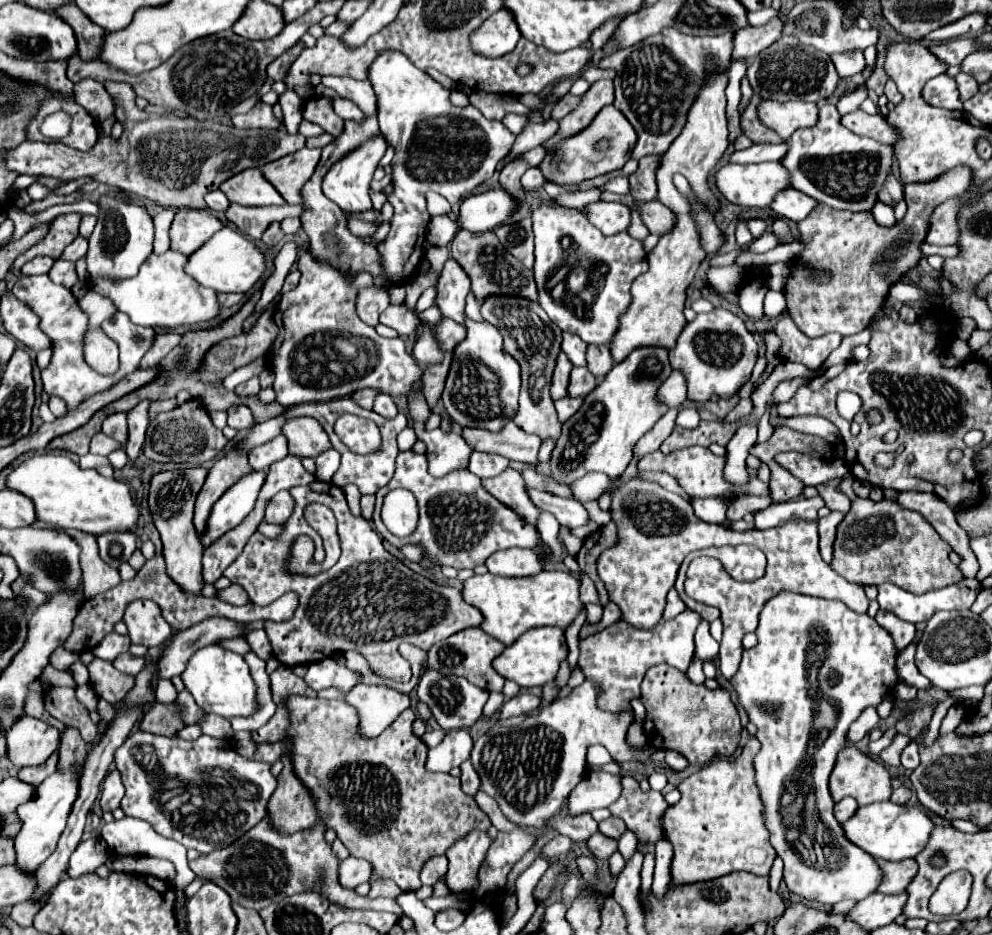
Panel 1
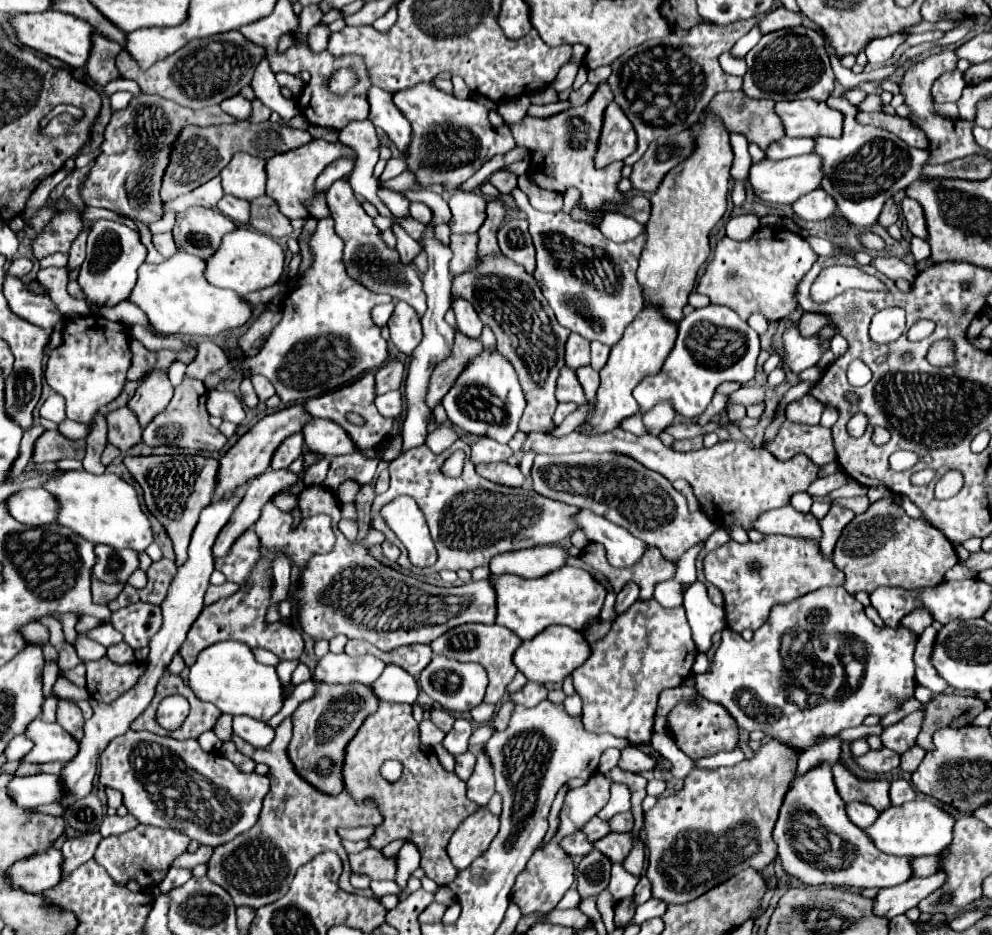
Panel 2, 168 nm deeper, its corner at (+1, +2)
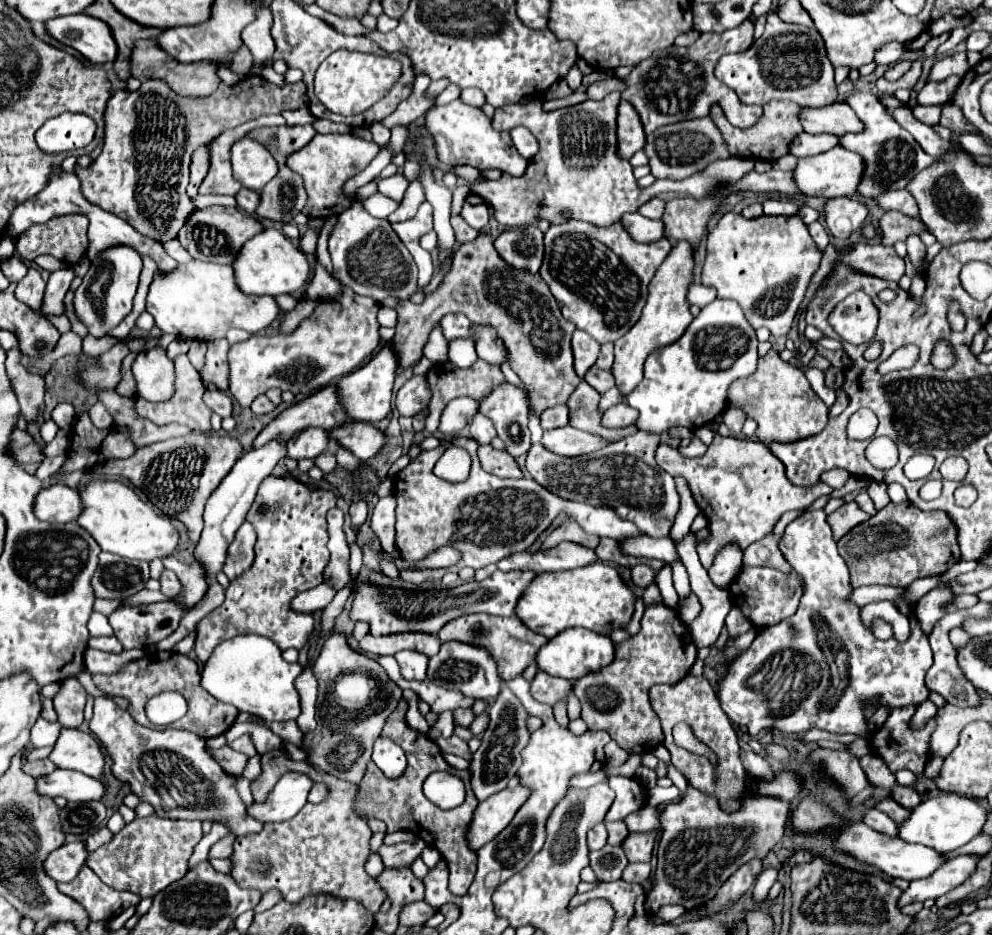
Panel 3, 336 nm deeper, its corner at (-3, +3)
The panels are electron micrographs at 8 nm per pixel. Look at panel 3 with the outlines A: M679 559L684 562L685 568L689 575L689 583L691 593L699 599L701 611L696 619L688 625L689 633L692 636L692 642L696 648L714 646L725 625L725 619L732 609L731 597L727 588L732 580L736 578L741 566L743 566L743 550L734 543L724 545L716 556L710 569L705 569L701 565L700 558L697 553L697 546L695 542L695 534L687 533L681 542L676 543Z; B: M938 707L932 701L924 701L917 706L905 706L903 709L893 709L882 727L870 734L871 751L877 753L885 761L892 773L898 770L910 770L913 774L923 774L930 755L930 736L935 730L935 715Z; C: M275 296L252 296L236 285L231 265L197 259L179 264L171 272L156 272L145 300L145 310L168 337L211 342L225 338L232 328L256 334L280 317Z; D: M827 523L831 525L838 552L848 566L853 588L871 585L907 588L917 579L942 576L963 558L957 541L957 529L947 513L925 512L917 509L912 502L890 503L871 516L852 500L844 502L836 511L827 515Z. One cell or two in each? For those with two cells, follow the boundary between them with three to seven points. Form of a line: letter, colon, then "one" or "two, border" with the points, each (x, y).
A: two, border (707, 570), (709, 578), (719, 587), (726, 589)
B: two, border (916, 706), (908, 723), (912, 727), (922, 726), (934, 718)
C: one
D: two, border (870, 515), (867, 519), (850, 528), (836, 541)

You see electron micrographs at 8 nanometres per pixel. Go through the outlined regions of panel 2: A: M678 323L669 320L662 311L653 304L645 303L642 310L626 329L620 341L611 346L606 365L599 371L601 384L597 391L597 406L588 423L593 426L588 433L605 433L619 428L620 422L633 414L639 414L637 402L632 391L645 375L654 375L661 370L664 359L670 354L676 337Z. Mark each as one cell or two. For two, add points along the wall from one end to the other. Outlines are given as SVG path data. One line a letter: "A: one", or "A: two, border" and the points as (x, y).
A: one

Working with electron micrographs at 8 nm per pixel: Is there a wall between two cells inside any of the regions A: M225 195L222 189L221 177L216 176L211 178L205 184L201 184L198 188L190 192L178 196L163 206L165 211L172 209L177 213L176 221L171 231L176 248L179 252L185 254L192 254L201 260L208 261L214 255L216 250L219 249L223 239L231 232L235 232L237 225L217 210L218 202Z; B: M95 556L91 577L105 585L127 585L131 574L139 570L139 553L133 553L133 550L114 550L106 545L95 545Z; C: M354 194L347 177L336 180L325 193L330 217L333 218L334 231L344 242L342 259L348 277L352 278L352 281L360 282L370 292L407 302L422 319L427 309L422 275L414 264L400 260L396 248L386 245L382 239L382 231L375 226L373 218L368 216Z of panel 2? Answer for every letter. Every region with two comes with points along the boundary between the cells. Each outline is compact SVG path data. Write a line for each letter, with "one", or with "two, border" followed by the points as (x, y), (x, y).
A: two, border (216, 209), (193, 205), (177, 213)
B: one
C: one

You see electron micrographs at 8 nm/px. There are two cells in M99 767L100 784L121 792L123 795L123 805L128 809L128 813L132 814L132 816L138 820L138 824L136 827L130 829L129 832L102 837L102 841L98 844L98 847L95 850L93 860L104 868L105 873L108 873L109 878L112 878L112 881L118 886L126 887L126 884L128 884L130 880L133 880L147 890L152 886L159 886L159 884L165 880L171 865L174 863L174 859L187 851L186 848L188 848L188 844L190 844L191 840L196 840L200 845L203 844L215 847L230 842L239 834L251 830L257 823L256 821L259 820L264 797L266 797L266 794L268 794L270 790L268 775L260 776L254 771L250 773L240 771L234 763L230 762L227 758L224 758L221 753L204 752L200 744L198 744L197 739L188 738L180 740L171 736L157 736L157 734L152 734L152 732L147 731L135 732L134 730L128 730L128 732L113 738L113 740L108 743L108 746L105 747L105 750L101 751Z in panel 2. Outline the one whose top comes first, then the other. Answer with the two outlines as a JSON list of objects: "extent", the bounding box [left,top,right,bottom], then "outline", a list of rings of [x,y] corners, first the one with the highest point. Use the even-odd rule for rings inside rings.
[{"extent":[99,730,270,846],"outline":[[[128,730],[128,732],[116,736],[112,741],[108,743],[104,751],[101,751],[99,759],[99,769],[100,769],[100,784],[113,788],[113,790],[118,790],[123,795],[123,805],[128,809],[128,813],[132,814],[138,823],[155,825],[161,828],[172,828],[188,835],[193,841],[197,841],[200,845],[208,846],[221,846],[226,842],[230,842],[233,838],[236,838],[239,834],[251,830],[253,826],[259,820],[259,814],[263,806],[264,797],[268,794],[270,790],[270,781],[268,775],[260,776],[256,772],[252,771],[250,773],[242,772],[236,765],[227,758],[224,758],[219,752],[204,752],[198,740],[194,738],[188,738],[185,740],[180,740],[171,736],[157,736],[157,734],[152,734],[152,732],[142,731],[135,732],[134,730]]]},{"extent":[93,823,191,890],"outline":[[[138,823],[129,832],[102,837],[93,860],[104,868],[105,873],[118,886],[126,887],[133,880],[148,890],[152,886],[159,886],[165,880],[174,859],[187,851],[190,842],[191,838],[178,830]]]}]

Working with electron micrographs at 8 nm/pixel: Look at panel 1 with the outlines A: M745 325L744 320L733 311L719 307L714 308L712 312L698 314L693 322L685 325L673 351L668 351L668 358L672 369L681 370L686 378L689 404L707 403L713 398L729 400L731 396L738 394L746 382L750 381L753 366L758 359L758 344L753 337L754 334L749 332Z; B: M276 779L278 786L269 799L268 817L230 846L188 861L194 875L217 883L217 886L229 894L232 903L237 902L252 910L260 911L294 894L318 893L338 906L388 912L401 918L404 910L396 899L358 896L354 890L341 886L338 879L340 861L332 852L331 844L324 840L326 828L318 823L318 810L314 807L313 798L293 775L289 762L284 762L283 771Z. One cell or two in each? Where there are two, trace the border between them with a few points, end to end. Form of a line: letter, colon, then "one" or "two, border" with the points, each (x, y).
A: one
B: two, border (268, 817), (267, 819), (271, 826), (283, 834), (294, 833), (312, 827), (317, 823)

